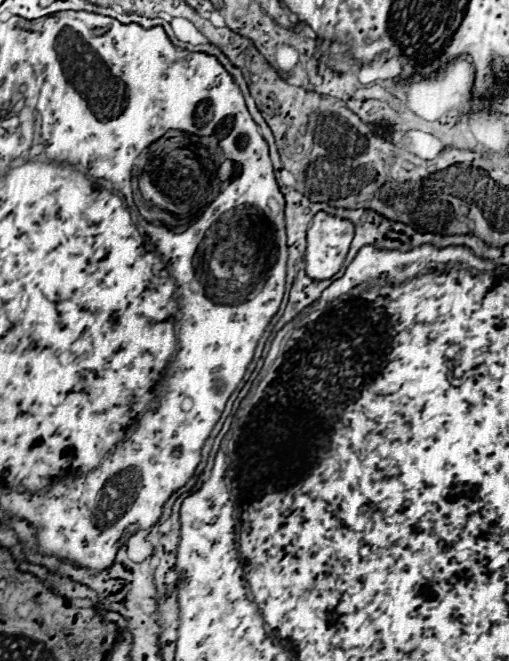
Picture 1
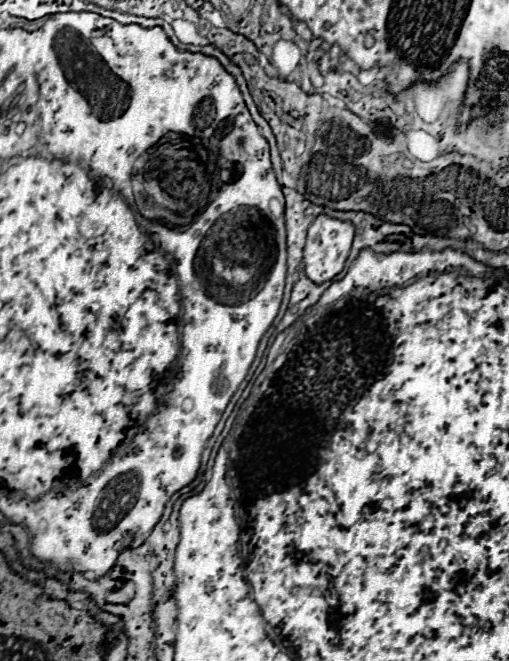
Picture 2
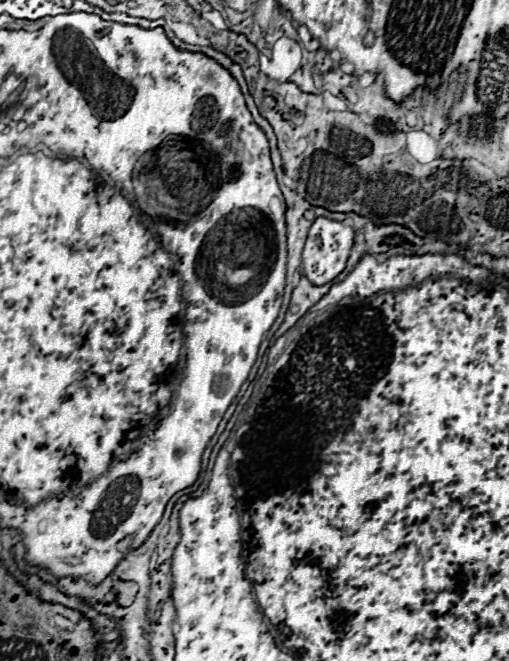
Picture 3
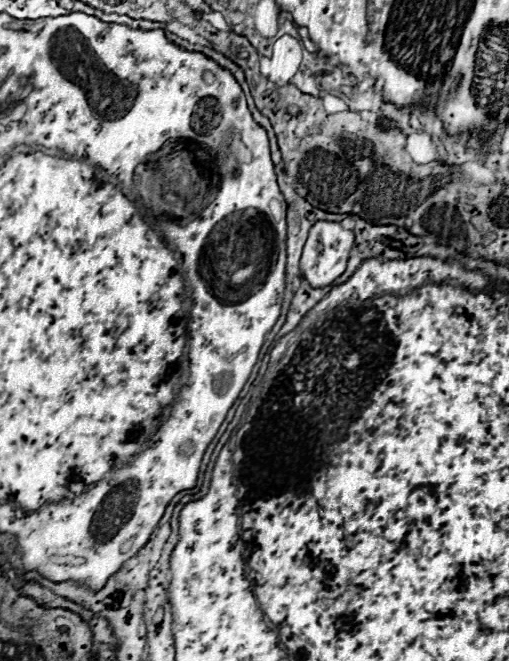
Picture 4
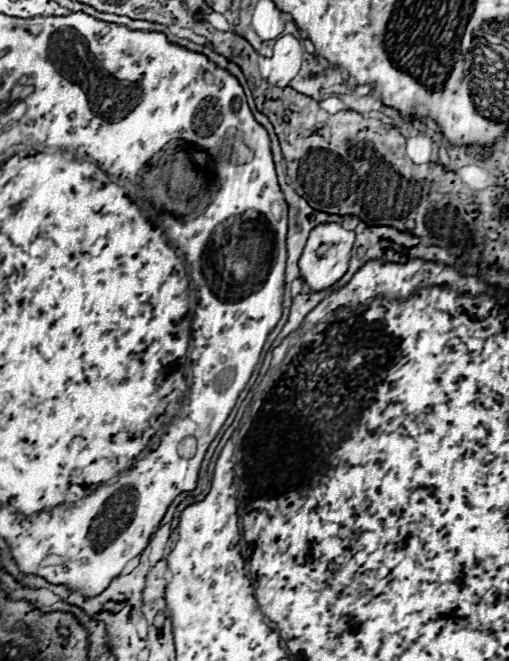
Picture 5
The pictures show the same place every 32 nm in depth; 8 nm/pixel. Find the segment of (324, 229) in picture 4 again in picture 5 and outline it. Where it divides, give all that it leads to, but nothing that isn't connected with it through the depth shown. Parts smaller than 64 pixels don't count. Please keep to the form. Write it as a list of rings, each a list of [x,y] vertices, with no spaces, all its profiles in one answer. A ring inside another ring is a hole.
[[[320,224],[310,232],[310,238],[306,242],[304,254],[300,258],[300,276],[304,278],[304,282],[314,290],[320,292],[324,288],[330,288],[332,284],[336,284],[348,270],[348,262],[350,262],[350,250],[354,244],[354,232],[352,230],[344,230],[340,224]],[[320,246],[330,246],[322,256],[318,254]]]

